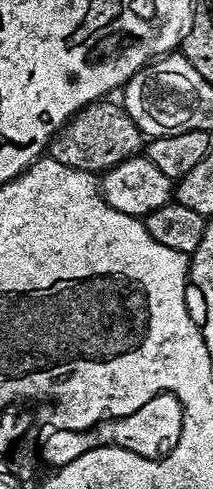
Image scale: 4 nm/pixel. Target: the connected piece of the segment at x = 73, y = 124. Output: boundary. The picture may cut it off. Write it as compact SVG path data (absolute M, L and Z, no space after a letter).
M112 100L92 102L70 119L65 126L56 132L48 143L47 157L66 164L66 168L78 168L89 172L103 172L114 168L123 158L135 158L145 145L145 135L130 120L123 105L112 103Z

